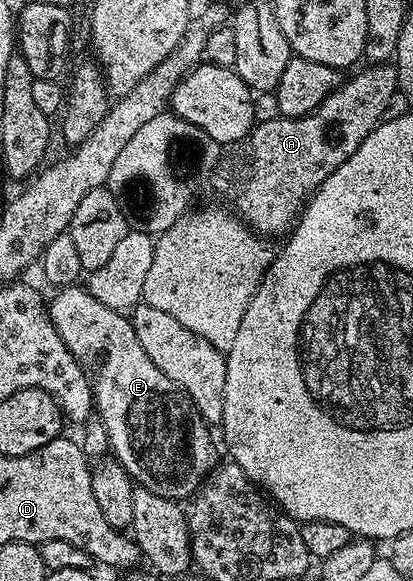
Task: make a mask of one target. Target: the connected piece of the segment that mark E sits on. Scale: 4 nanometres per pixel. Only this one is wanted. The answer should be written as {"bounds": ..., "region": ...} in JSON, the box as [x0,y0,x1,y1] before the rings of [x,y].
{"bounds":[48,284,220,500],"region":[[[78,284],[61,287],[55,293],[58,295],[49,299],[48,309],[56,332],[60,332],[60,340],[68,344],[75,356],[106,354],[98,371],[92,374],[92,389],[96,414],[102,417],[99,418],[100,424],[110,437],[109,449],[113,457],[118,459],[131,478],[150,492],[175,500],[189,499],[220,461],[214,438],[210,435],[211,427],[202,419],[182,388],[168,380],[168,376],[164,376],[164,372],[160,372],[160,368],[148,360],[148,352],[144,352],[144,348],[140,348],[140,340],[136,340],[133,321],[125,313],[108,308],[108,304],[100,304],[100,300],[96,300],[89,289],[82,287],[81,290],[80,287]]]}

